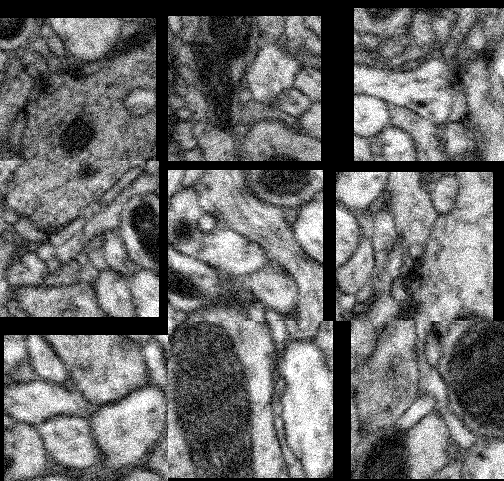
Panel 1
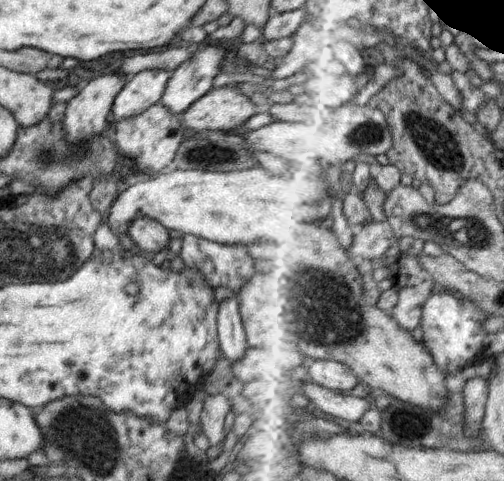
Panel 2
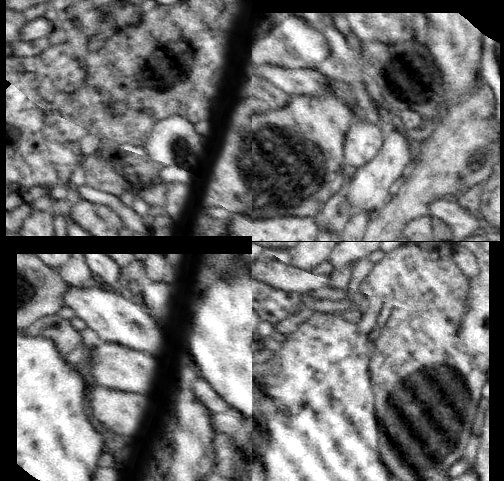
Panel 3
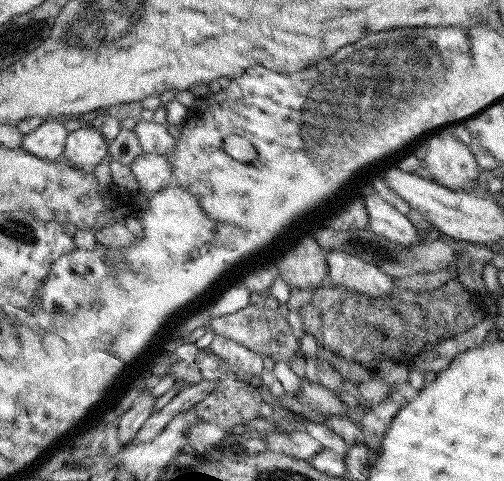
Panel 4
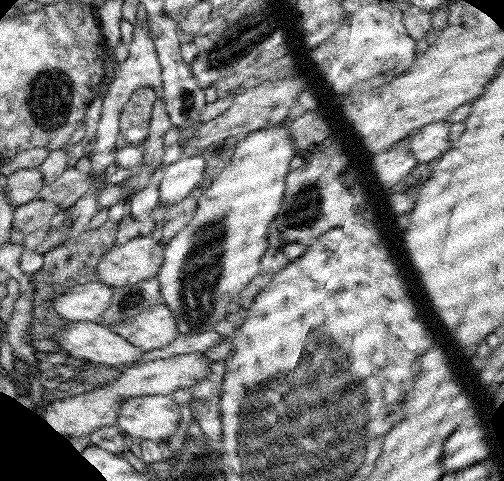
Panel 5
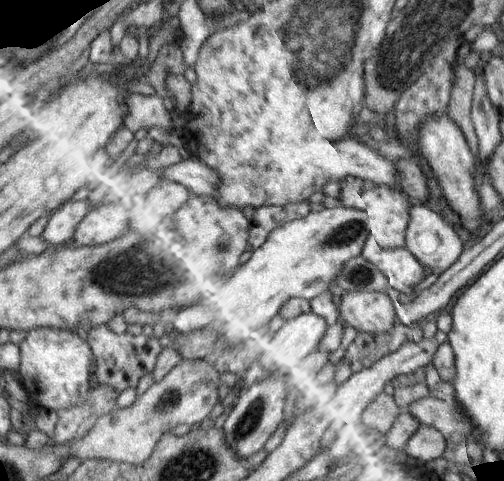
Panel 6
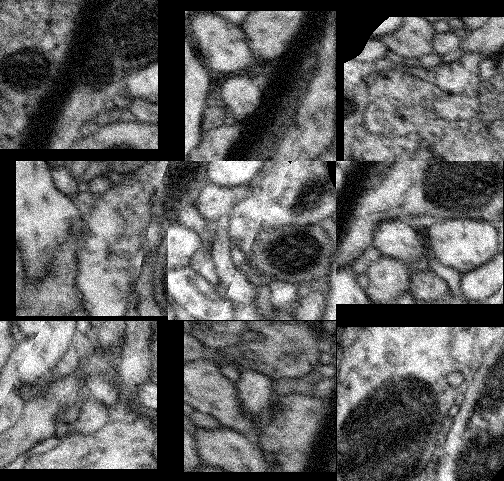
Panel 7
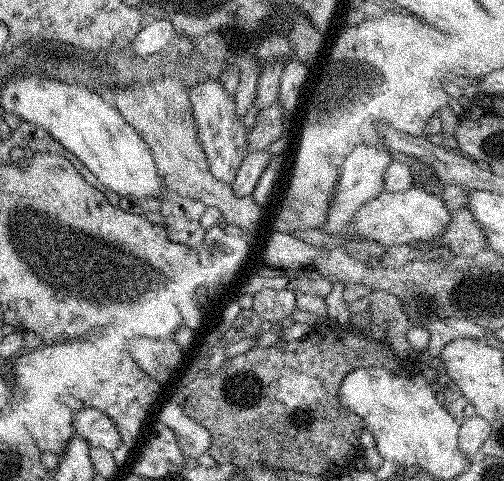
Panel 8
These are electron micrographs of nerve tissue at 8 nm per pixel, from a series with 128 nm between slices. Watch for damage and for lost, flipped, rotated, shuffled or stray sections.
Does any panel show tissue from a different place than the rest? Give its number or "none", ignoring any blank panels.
none

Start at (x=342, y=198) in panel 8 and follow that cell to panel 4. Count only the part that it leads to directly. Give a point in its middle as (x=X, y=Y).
(x=86, y=147)

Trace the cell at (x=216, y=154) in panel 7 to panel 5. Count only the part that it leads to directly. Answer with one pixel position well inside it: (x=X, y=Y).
(x=73, y=416)

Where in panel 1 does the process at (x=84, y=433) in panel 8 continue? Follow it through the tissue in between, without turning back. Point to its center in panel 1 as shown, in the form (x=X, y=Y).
(x=45, y=363)

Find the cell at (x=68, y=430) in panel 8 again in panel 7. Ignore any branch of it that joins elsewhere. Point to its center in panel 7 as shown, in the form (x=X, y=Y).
(x=221, y=44)

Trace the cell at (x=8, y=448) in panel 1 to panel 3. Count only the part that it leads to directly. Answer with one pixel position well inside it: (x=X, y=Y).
(x=54, y=327)

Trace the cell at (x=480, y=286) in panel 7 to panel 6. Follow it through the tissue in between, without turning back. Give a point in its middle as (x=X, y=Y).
(x=164, y=198)

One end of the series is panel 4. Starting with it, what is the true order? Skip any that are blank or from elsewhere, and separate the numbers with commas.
4, 5, 6, 2, 3, 7, 1, 8

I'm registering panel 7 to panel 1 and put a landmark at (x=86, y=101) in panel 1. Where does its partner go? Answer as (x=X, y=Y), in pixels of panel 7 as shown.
(x=41, y=40)

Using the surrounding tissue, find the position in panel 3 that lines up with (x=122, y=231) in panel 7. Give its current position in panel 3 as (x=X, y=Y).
(x=326, y=387)

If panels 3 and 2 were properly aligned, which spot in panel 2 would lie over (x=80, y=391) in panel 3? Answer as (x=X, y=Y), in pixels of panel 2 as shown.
(x=136, y=36)

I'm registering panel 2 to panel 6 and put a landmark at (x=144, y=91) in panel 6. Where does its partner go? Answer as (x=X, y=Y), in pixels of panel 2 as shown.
(x=207, y=460)

